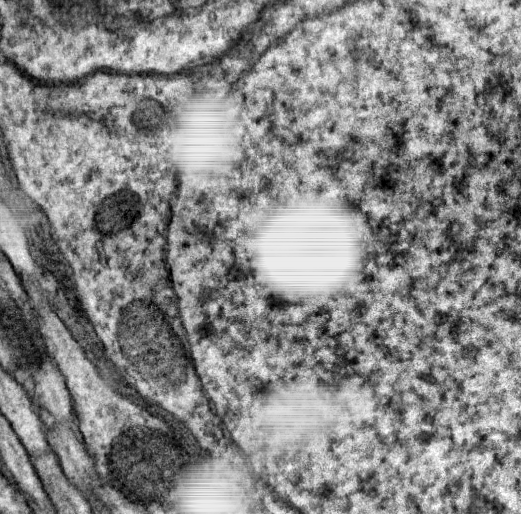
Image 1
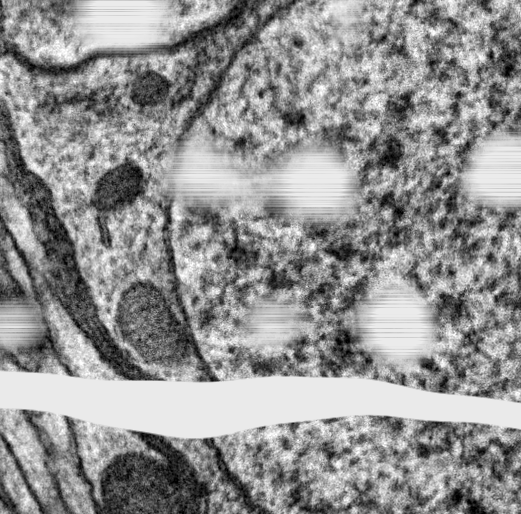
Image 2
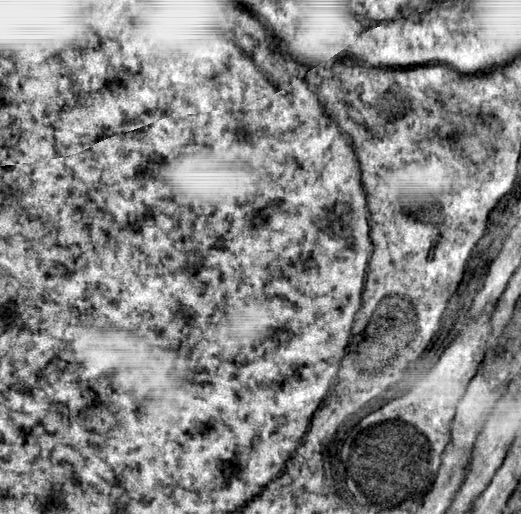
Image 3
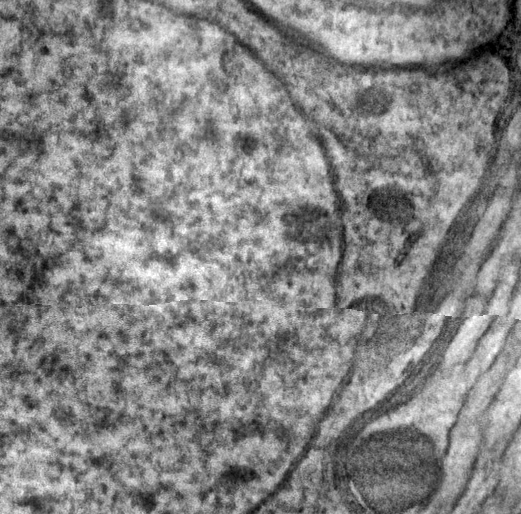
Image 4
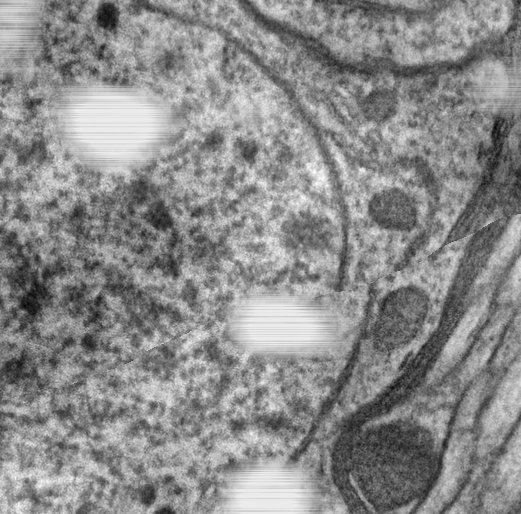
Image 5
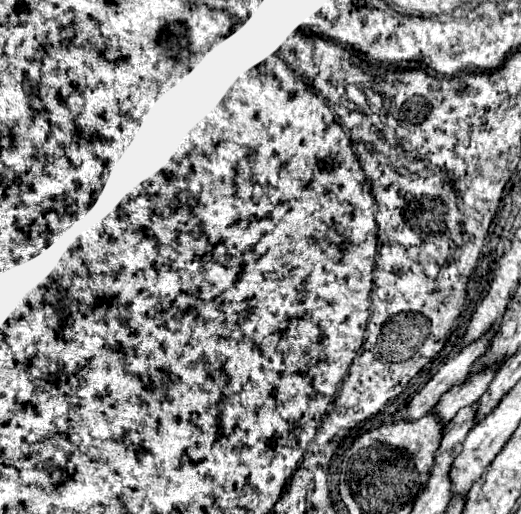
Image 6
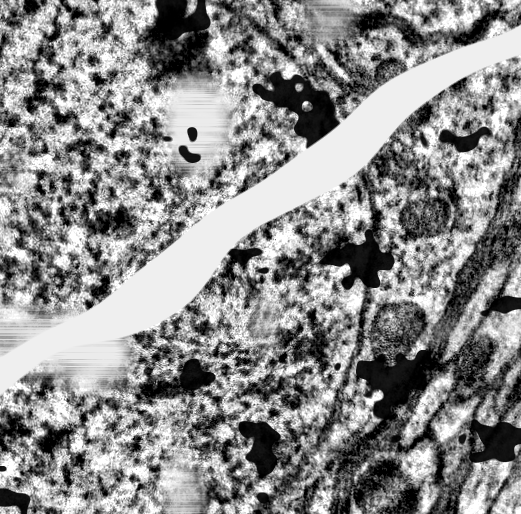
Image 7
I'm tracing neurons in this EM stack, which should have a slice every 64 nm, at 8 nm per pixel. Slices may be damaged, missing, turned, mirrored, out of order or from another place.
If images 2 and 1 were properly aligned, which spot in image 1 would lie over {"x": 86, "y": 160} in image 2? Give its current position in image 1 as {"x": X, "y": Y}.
{"x": 83, "y": 183}

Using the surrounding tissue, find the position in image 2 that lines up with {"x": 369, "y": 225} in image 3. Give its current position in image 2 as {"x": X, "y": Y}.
{"x": 168, "y": 207}

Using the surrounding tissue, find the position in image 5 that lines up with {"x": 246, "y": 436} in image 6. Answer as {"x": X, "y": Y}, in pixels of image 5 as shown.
{"x": 247, "y": 413}

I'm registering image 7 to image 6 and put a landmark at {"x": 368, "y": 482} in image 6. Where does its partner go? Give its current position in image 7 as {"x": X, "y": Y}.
{"x": 376, "y": 499}

